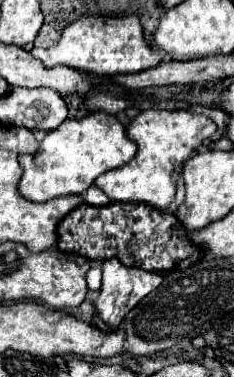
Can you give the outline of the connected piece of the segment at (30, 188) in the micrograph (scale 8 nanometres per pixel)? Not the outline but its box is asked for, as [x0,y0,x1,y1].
[19,112,137,202]

